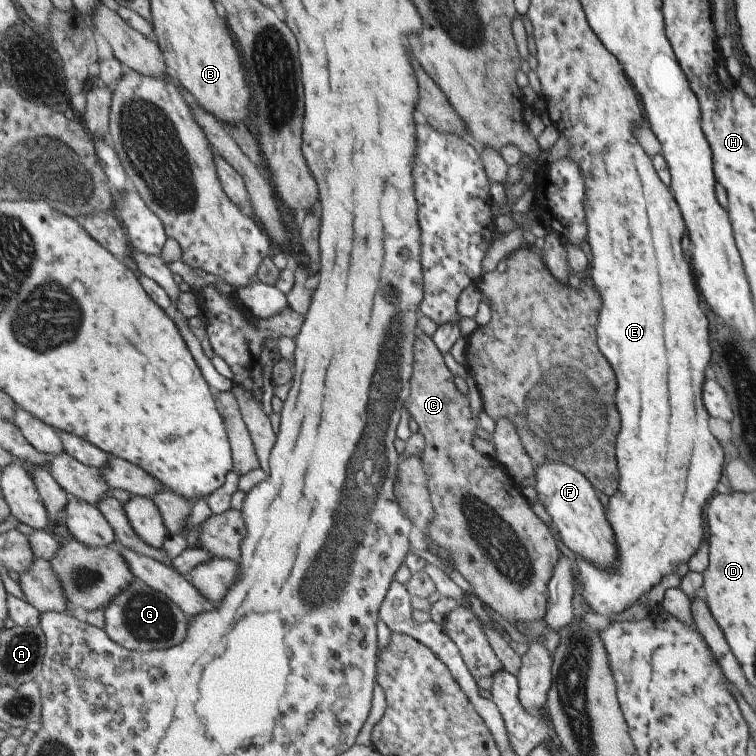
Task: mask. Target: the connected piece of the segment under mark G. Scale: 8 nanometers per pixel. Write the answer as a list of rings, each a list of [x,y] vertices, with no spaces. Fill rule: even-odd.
[[[139,579],[133,580],[127,588],[111,598],[103,608],[103,620],[105,626],[102,629],[109,640],[127,650],[141,652],[175,646],[181,642],[189,624],[189,618],[174,602],[171,602],[165,594],[149,588]]]

